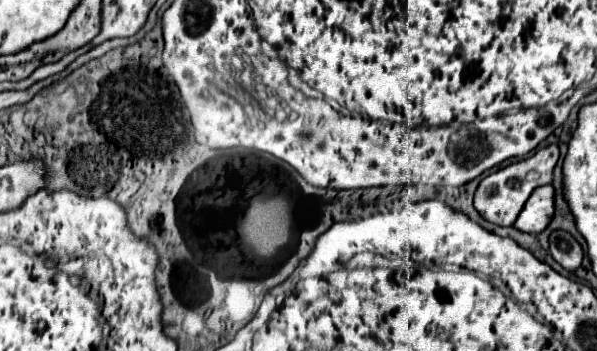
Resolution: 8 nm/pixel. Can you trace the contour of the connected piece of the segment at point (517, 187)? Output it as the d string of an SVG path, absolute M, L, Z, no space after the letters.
M548 145L544 149L538 149L532 157L522 159L518 163L512 163L504 169L498 169L490 175L486 175L480 183L478 189L474 193L474 207L476 211L490 223L494 225L502 225L508 227L514 223L514 219L518 217L518 213L522 211L526 199L530 197L530 193L546 183L552 183L552 169L558 161L558 145Z

